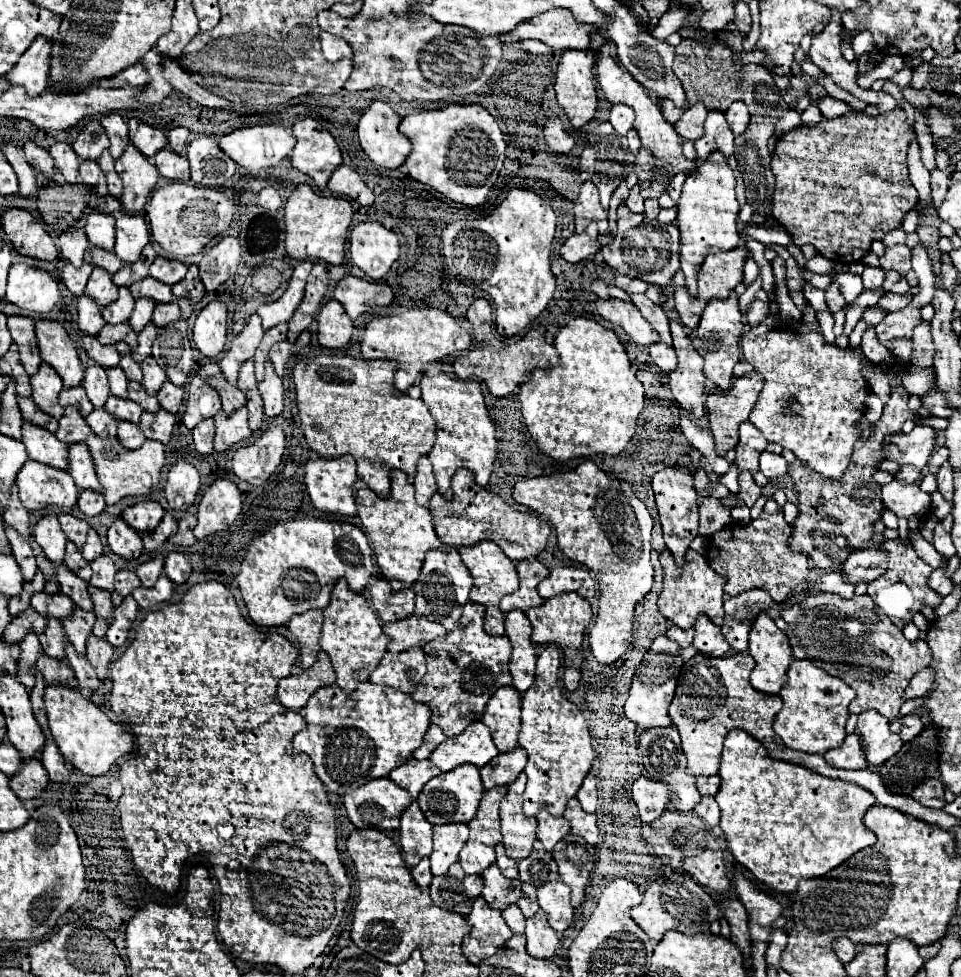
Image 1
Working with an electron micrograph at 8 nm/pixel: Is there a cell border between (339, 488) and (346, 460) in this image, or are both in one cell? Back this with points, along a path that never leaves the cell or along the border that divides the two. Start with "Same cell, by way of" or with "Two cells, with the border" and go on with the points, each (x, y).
Same cell, by way of (341, 479)

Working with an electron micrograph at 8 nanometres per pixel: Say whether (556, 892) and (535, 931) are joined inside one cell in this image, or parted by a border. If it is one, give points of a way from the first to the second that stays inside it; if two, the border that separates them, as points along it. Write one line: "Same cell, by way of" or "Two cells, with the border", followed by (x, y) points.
Two cells, with the border (541, 908), (546, 912), (550, 927), (552, 927), (552, 929), (555, 929), (559, 934), (563, 935)

